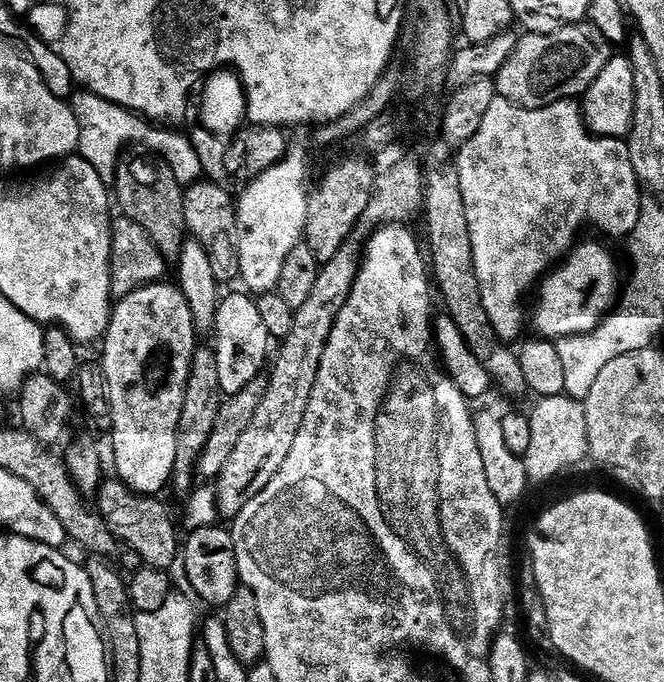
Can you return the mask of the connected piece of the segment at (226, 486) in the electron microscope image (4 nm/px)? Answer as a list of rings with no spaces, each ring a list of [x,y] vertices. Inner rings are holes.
[[[358,240],[346,241],[342,250],[319,269],[310,298],[295,311],[294,326],[279,345],[280,353],[277,356],[275,353],[266,394],[258,410],[254,410],[246,434],[242,434],[238,446],[234,446],[234,454],[230,454],[226,466],[222,466],[222,474],[215,481],[216,506],[221,517],[234,518],[246,502],[258,498],[258,494],[270,486],[270,478],[282,470],[282,462],[290,458],[290,446],[294,446],[294,438],[298,438],[298,430],[302,430],[302,418],[306,418],[306,406],[310,406],[310,394],[314,394],[314,382],[318,378],[318,366],[322,366],[322,354],[326,354],[326,342],[360,272],[362,244]]]

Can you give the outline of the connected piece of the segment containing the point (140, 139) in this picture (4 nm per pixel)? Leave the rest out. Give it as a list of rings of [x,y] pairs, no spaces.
[[[76,92],[73,97],[71,96],[70,103],[80,130],[78,154],[94,167],[105,183],[115,181],[117,166],[126,150],[124,148],[130,144],[142,144],[146,147],[143,149],[160,157],[170,166],[170,170],[173,170],[175,178],[182,186],[195,184],[203,177],[203,157],[196,154],[189,137],[178,133],[178,130],[150,123],[127,108],[118,107],[109,100],[94,95],[93,92]]]

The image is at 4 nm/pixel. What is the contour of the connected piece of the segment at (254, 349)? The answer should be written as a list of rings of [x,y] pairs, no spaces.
[[[225,295],[219,301],[217,310],[214,347],[218,358],[218,382],[220,391],[224,394],[242,390],[250,382],[257,380],[270,360],[270,352],[268,356],[270,337],[266,325],[262,322],[255,299],[251,295],[243,295],[228,297]]]

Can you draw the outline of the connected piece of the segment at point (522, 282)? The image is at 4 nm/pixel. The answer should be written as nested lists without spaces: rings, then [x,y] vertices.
[[[497,98],[490,102],[490,110],[486,110],[486,118],[482,118],[482,126],[478,126],[478,134],[470,138],[466,143],[459,145],[460,157],[454,160],[454,166],[460,175],[460,185],[462,186],[462,202],[466,202],[466,222],[468,223],[468,233],[470,234],[470,246],[472,247],[472,257],[474,258],[474,270],[478,278],[478,290],[482,294],[482,306],[490,318],[490,326],[500,335],[500,339],[505,342],[513,342],[520,336],[524,324],[526,328],[526,308],[524,312],[524,295],[528,291],[535,289],[541,279],[548,275],[550,269],[561,263],[564,257],[576,247],[581,239],[580,231],[587,224],[593,224],[600,232],[605,232],[608,236],[627,237],[629,232],[634,230],[640,217],[642,199],[641,182],[632,166],[630,152],[627,141],[620,138],[605,138],[594,136],[584,123],[584,114],[579,103],[572,100],[559,100],[545,108],[519,108],[509,100]]]

